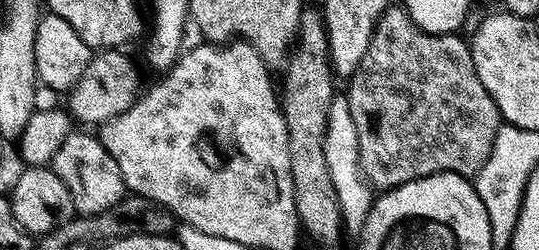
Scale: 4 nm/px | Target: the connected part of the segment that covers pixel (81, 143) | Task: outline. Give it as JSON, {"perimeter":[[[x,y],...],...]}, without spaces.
{"perimeter":[[[79,132],[68,134],[66,140],[62,140],[62,148],[54,152],[50,163],[50,169],[58,176],[58,180],[62,180],[66,188],[70,188],[76,214],[80,216],[106,212],[106,208],[118,204],[126,194],[122,172],[118,172],[114,156],[106,152],[106,148],[95,133],[84,133],[88,134]]]}

